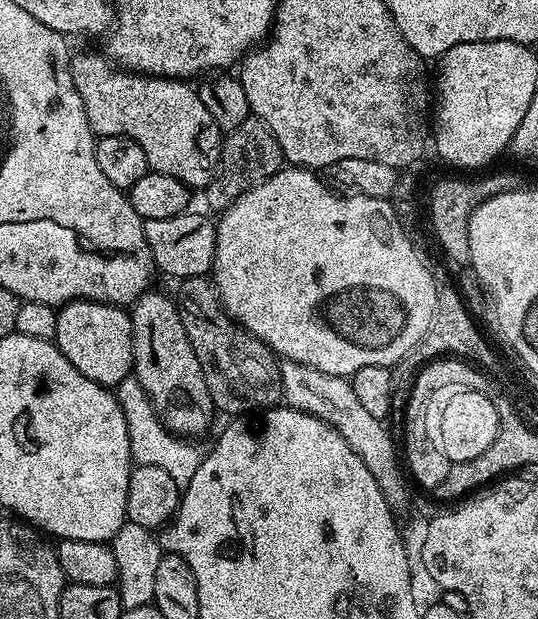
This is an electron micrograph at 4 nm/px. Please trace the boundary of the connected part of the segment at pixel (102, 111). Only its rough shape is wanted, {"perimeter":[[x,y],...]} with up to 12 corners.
{"perimeter":[[78,52],[97,138],[122,135],[151,172],[208,188],[222,130],[187,80]]}

